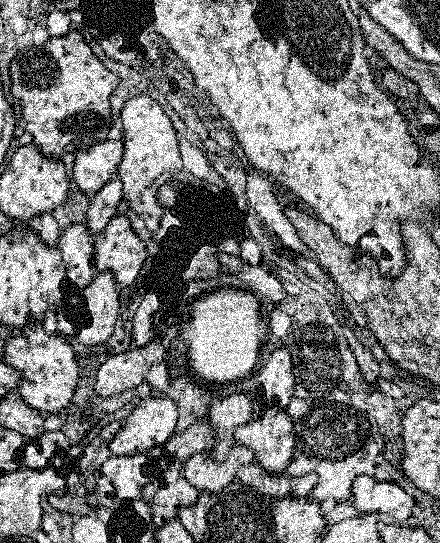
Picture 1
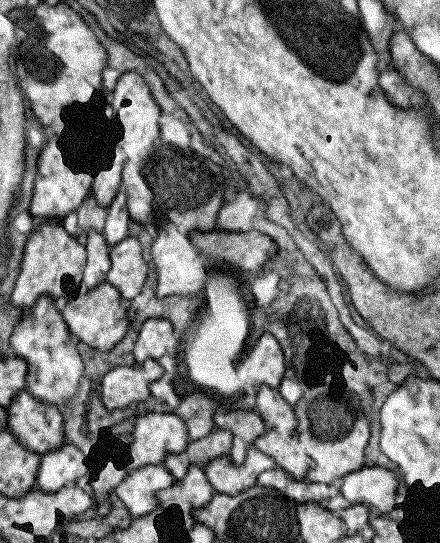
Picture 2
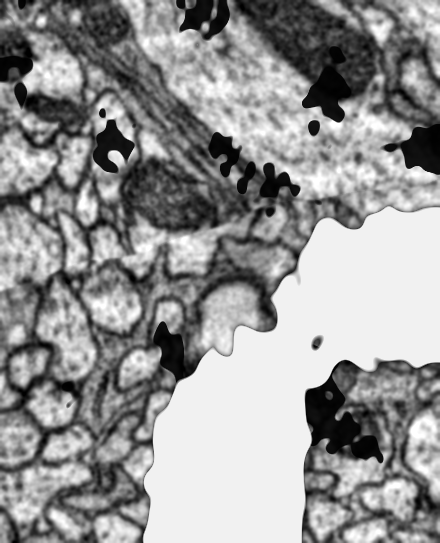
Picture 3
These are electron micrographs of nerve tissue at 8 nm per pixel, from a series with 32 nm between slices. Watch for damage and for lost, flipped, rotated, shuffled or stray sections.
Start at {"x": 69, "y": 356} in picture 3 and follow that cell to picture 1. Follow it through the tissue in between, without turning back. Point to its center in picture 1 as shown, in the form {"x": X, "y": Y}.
{"x": 49, "y": 378}

